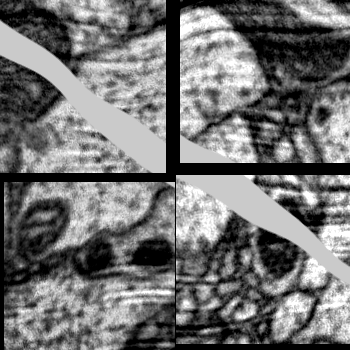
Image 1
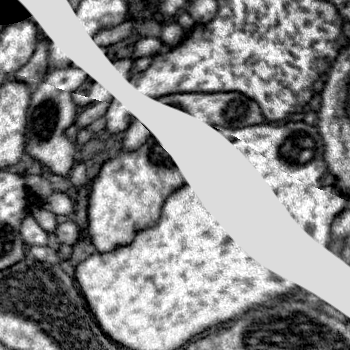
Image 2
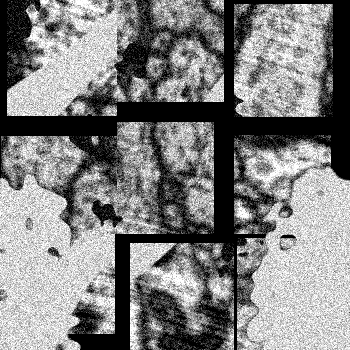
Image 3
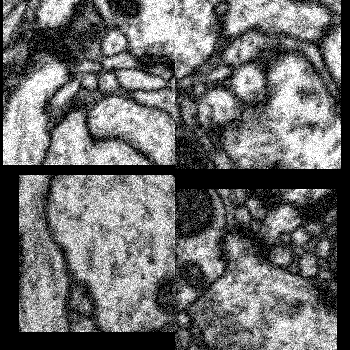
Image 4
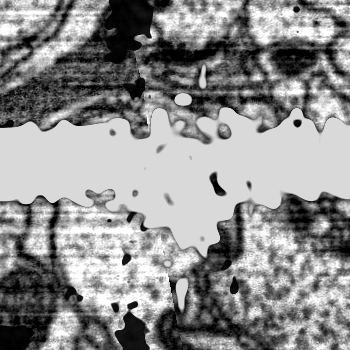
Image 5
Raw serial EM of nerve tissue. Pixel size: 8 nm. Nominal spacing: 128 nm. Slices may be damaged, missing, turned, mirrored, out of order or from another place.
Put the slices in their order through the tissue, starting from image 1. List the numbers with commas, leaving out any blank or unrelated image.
1, 2, 5, 4, 3

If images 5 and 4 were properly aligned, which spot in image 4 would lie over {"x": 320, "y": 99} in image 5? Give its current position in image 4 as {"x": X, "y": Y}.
{"x": 299, "y": 106}

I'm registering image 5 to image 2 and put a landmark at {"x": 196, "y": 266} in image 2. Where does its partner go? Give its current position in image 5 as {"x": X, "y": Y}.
{"x": 115, "y": 226}

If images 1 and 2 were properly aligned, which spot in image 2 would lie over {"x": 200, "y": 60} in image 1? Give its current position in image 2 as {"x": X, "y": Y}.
{"x": 124, "y": 302}

